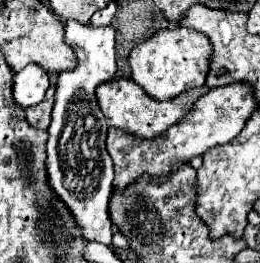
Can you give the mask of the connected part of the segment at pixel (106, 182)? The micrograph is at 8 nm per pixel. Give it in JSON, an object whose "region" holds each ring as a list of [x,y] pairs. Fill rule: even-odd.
{"region":[[[67,21],[65,41],[75,49],[79,65],[77,69],[59,73],[57,77],[55,105],[47,141],[49,185],[75,215],[77,223],[83,227],[85,239],[111,247],[111,221],[107,213],[107,201],[113,191],[113,165],[105,149],[107,123],[103,111],[99,109],[95,89],[101,83],[111,81],[117,73],[115,27],[89,27],[77,21]]]}

